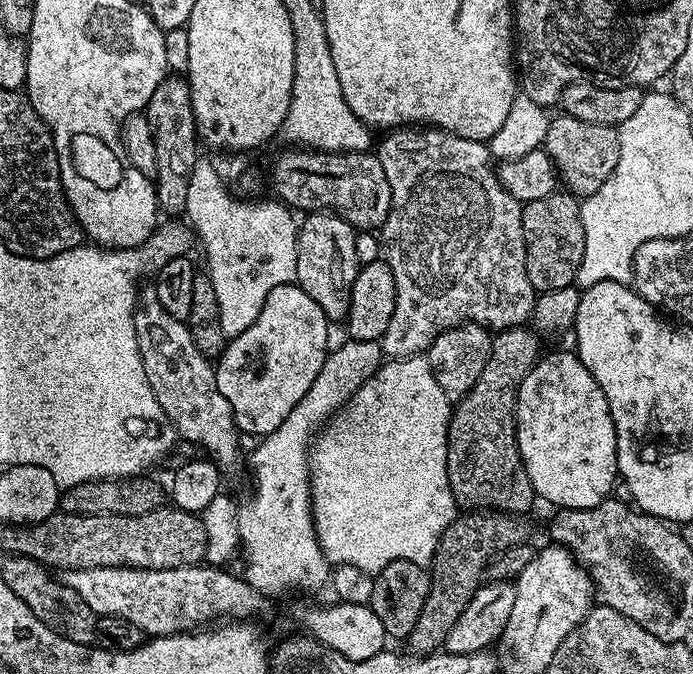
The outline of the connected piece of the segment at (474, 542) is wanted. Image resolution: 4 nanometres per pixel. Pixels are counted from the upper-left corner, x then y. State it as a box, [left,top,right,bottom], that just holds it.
[406,510,529,656]

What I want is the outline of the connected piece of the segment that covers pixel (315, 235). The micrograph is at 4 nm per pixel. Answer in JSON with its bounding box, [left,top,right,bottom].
[295,210,358,321]

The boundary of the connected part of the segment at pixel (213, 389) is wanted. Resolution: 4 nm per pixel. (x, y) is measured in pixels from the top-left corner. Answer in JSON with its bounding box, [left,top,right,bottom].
[134,287,241,470]

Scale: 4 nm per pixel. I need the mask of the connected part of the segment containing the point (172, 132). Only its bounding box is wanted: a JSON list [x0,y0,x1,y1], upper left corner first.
[146,74,198,218]

